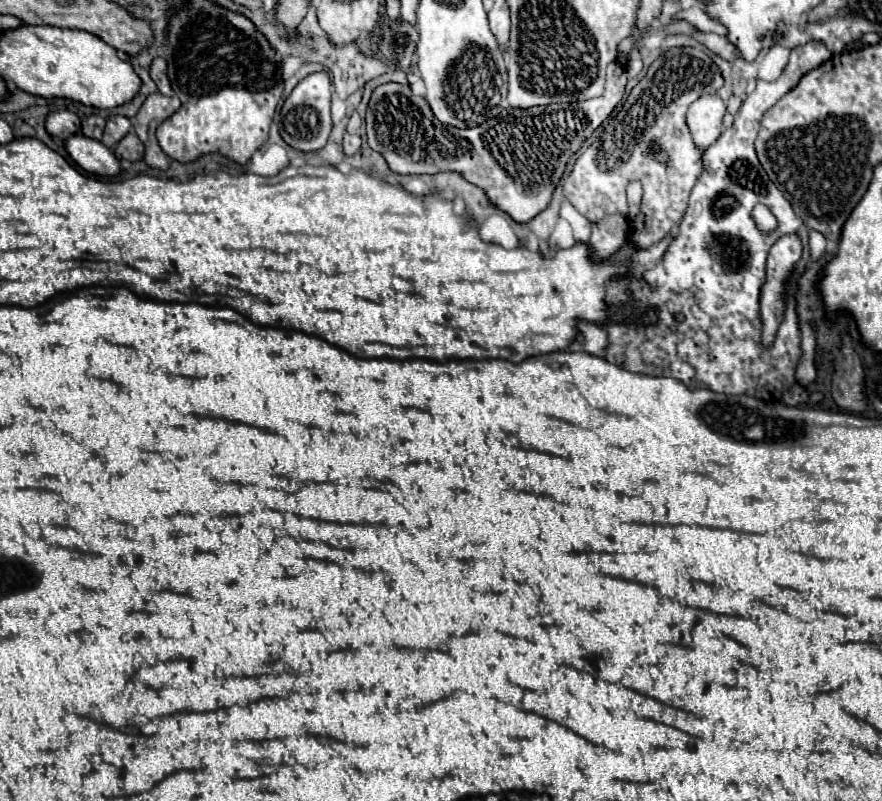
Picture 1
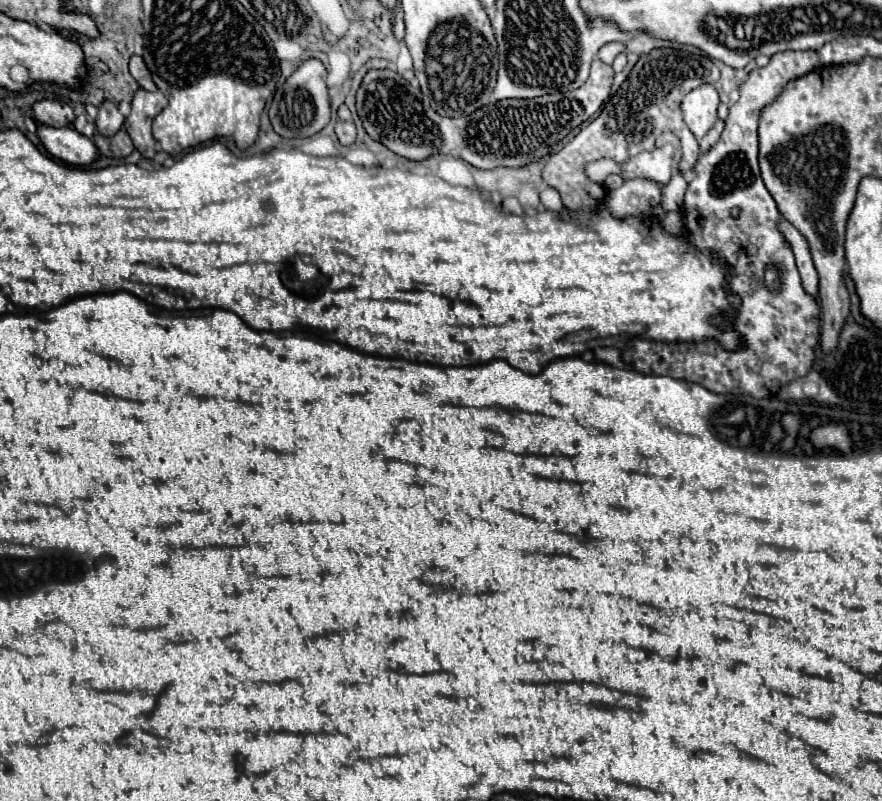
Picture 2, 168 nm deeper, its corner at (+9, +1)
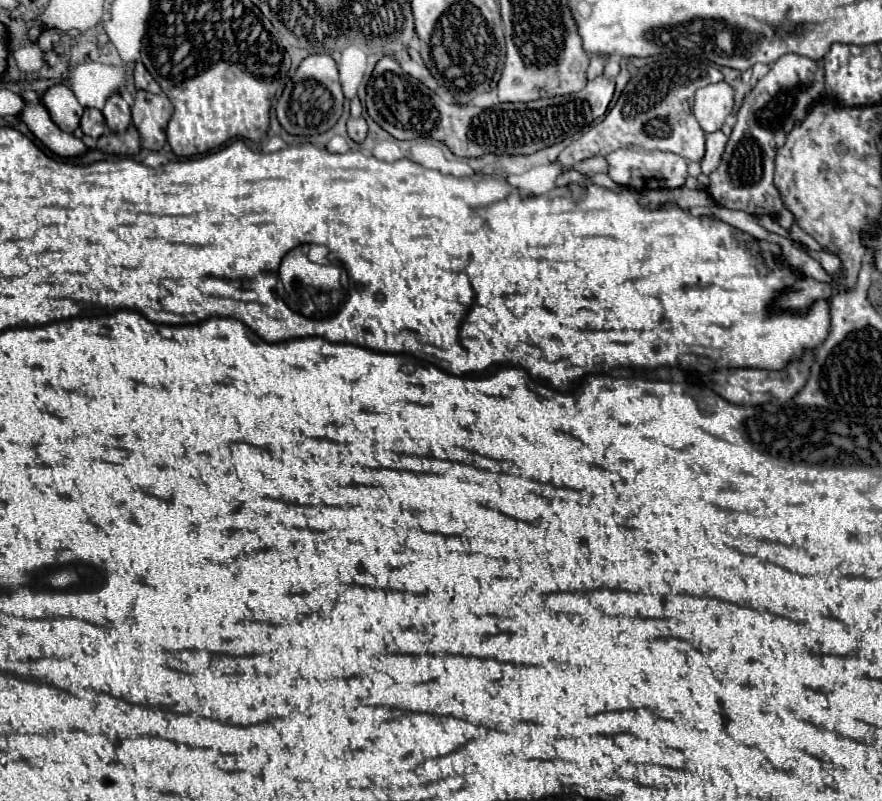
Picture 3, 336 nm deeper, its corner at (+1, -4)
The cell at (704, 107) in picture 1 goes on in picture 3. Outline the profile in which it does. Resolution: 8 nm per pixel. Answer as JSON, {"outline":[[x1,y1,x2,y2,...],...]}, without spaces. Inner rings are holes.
{"outline":[[724,81,706,85,696,91,694,115,704,133,714,133,722,129,726,117,732,113,732,87]]}

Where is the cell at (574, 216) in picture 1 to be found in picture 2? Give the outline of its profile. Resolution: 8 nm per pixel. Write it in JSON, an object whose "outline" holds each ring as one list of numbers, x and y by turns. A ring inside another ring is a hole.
{"outline":[[546,186,542,192,540,192,540,200,542,204,548,208,548,210,554,210,554,212,560,212,564,206,562,206,562,200,560,200,560,194,556,192,556,188,550,188]]}

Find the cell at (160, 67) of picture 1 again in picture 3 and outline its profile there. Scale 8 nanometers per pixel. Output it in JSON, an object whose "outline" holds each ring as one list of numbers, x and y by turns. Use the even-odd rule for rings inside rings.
{"outline":[[138,61,134,67,134,85,136,85,136,89,144,89,150,93,162,93,160,85,152,79,152,75,146,71,142,61]]}

